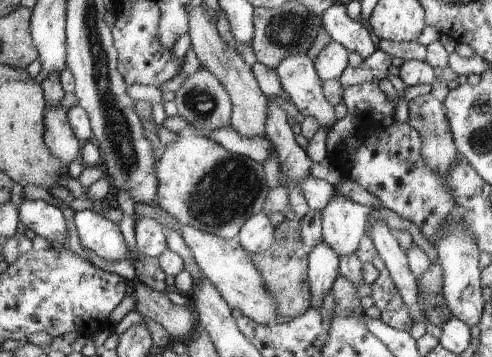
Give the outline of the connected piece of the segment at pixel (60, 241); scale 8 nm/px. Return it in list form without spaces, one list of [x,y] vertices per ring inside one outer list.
[[[41,199],[24,201],[19,208],[20,221],[35,236],[42,236],[55,249],[68,249],[68,231],[60,209]]]

